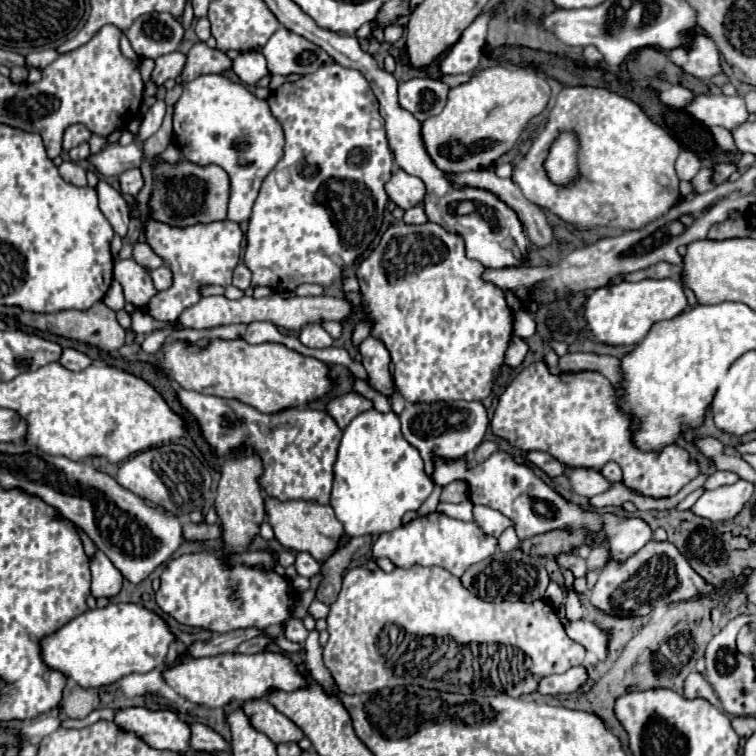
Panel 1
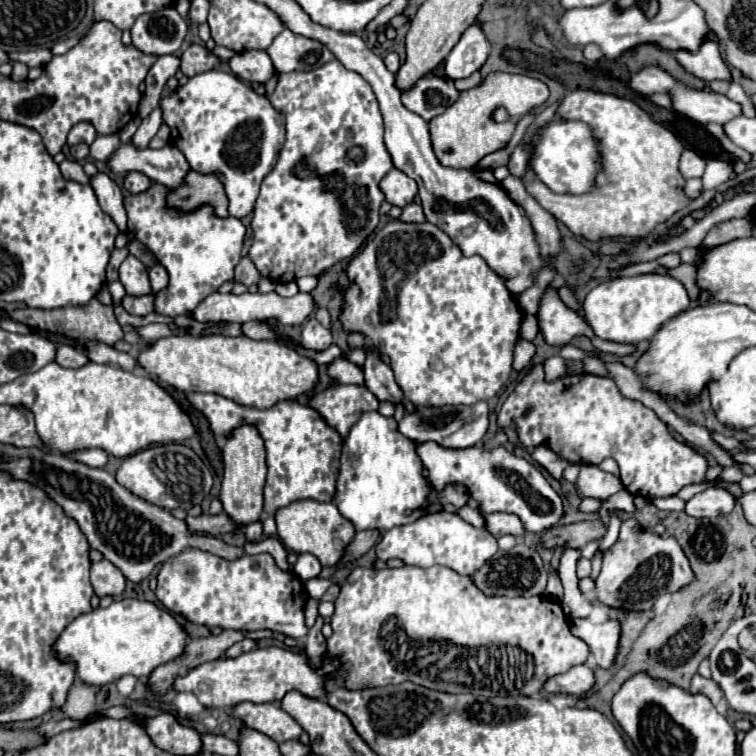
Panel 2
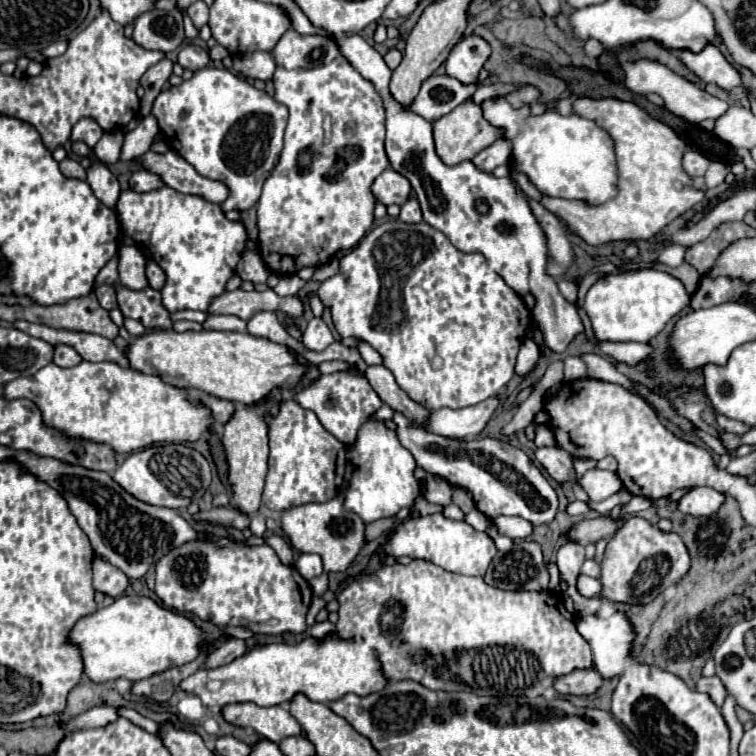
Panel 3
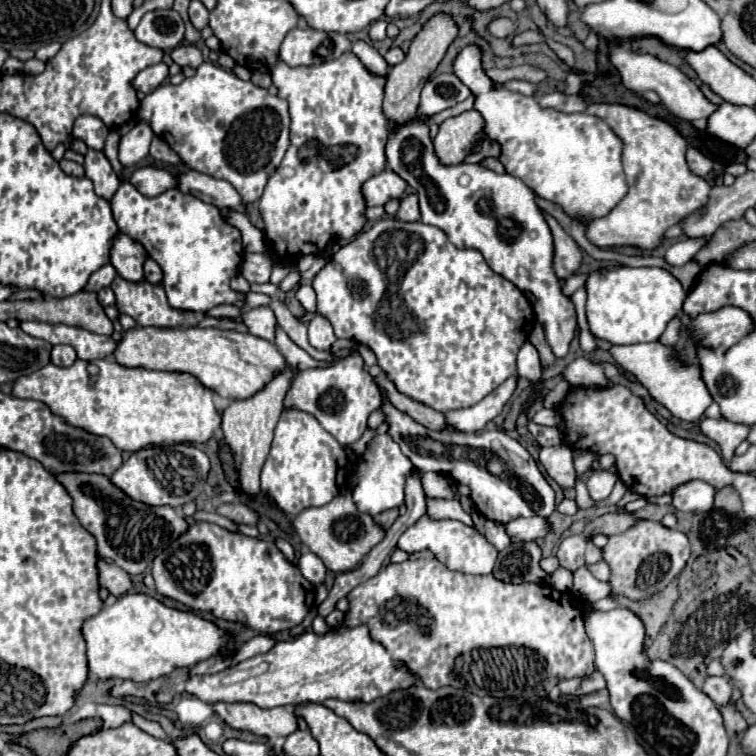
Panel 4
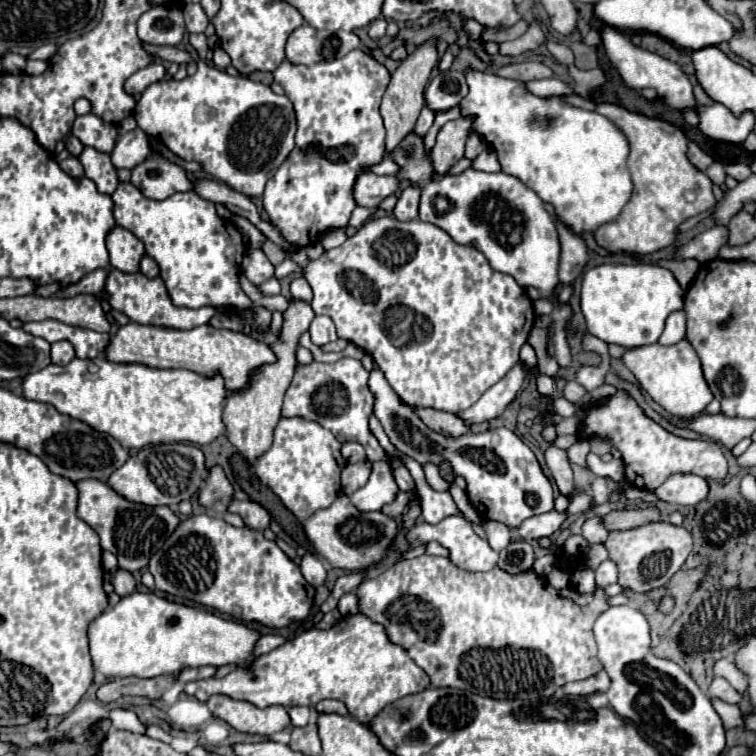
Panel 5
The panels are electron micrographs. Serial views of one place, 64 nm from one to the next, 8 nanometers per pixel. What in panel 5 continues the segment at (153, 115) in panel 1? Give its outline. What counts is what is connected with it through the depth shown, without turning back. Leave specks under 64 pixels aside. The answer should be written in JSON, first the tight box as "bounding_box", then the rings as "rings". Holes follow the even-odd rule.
{"bounding_box":[112,128,150,170],"rings":[[[134,128],[126,134],[122,134],[116,142],[116,148],[112,150],[112,164],[116,170],[120,168],[134,168],[150,154],[150,144],[146,134],[140,128]]]}

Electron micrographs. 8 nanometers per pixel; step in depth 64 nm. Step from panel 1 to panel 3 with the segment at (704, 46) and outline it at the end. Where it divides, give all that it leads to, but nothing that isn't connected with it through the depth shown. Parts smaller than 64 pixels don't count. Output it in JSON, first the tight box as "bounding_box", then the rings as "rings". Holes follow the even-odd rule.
{"bounding_box":[680,44,742,92],"rings":[[[708,44],[702,52],[694,54],[690,50],[680,52],[680,60],[702,80],[702,82],[714,82],[722,90],[730,92],[736,86],[742,86],[740,72],[724,58],[724,54],[714,46]]]}

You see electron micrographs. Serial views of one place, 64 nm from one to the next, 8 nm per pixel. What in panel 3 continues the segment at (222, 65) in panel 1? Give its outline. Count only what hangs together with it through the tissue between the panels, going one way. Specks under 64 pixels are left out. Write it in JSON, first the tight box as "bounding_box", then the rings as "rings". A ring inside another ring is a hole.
{"bounding_box":[178,44,210,72],"rings":[[[188,44],[186,48],[182,48],[182,50],[178,52],[178,64],[180,64],[182,68],[192,70],[192,72],[204,68],[208,62],[210,62],[210,56],[208,56],[208,52],[206,52],[204,48],[200,48],[200,46]]]}

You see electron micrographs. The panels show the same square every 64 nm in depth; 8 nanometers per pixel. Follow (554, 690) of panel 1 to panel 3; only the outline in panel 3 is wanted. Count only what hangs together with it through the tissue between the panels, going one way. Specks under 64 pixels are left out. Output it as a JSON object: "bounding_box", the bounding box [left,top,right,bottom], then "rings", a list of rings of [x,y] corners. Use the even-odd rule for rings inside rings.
{"bounding_box":[554,668,604,696],"rings":[[[590,668],[590,670],[574,670],[572,674],[556,678],[554,688],[560,694],[574,694],[574,696],[586,694],[588,696],[588,694],[594,694],[602,686],[602,682],[604,682],[602,676],[596,674],[594,668]]]}

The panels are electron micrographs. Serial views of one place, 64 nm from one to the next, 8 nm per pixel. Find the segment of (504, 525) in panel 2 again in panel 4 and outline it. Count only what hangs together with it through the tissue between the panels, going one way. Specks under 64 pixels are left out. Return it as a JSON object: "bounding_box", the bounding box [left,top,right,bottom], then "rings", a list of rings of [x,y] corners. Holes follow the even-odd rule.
{"bounding_box":[506,518,552,540],"rings":[[[516,518],[506,524],[506,532],[518,540],[538,540],[544,538],[552,530],[552,524],[548,518]]]}

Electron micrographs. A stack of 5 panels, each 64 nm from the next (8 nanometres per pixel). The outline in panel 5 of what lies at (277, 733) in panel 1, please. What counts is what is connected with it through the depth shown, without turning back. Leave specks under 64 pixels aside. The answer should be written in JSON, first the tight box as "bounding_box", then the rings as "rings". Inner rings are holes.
{"bounding_box":[206,694,290,736],"rings":[[[214,694],[212,698],[208,698],[206,704],[216,718],[228,722],[232,728],[246,734],[270,736],[290,724],[284,706],[258,708],[246,700],[234,700],[224,694]]]}

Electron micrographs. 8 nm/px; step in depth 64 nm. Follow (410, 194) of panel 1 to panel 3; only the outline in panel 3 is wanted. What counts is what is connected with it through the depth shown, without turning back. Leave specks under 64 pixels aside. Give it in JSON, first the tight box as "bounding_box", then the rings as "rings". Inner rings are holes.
{"bounding_box":[372,168,412,206],"rings":[[[388,168],[384,174],[376,178],[372,184],[372,194],[376,194],[376,202],[388,206],[388,204],[404,204],[412,192],[410,182],[400,176],[396,170]]]}

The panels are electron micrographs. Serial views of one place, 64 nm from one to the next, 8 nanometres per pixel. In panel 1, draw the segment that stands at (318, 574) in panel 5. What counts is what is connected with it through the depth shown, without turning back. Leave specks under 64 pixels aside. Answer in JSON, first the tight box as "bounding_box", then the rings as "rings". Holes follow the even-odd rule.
{"bounding_box":[294,552,320,578],"rings":[[[304,552],[296,554],[294,566],[296,566],[298,576],[306,576],[306,578],[312,578],[312,576],[316,576],[320,572],[320,564],[310,554],[304,554]]]}

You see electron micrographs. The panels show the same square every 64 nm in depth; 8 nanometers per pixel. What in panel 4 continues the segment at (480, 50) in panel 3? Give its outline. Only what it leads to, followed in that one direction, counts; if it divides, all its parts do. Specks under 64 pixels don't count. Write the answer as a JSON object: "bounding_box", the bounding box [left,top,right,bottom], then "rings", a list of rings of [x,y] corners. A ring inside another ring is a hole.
{"bounding_box":[454,46,628,224],"rings":[[[468,46],[456,56],[454,74],[472,90],[476,98],[474,110],[480,112],[484,118],[486,138],[496,140],[500,144],[500,162],[506,172],[528,182],[528,188],[532,188],[540,198],[562,206],[564,214],[584,224],[592,222],[592,218],[604,218],[604,214],[608,214],[608,210],[614,210],[620,204],[620,198],[628,194],[628,182],[622,170],[624,144],[602,118],[590,116],[586,112],[566,114],[556,108],[542,108],[534,96],[522,96],[520,92],[504,88],[500,82],[494,82],[486,76],[476,46]]]}

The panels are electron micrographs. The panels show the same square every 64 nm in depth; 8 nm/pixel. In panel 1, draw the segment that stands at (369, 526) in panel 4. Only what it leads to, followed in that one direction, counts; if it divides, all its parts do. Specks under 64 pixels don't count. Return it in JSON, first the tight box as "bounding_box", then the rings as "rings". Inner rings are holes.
{"bounding_box":[266,498,346,564],"rings":[[[266,498],[266,514],[268,514],[268,522],[274,528],[276,540],[282,546],[294,552],[310,552],[320,564],[324,564],[338,550],[340,540],[346,536],[344,526],[340,526],[340,520],[336,518],[332,506],[322,506],[304,500],[278,502],[276,498]]]}

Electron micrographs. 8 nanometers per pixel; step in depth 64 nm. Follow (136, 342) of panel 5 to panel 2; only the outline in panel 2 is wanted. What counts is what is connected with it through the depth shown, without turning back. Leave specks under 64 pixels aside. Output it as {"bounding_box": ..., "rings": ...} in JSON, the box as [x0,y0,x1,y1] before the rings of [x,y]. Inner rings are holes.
{"bounding_box":[136,334,318,410],"rings":[[[184,334],[158,338],[138,354],[136,362],[162,386],[168,384],[182,392],[212,392],[258,410],[306,394],[312,390],[318,374],[318,366],[290,346],[276,340],[252,340],[244,334]]]}

